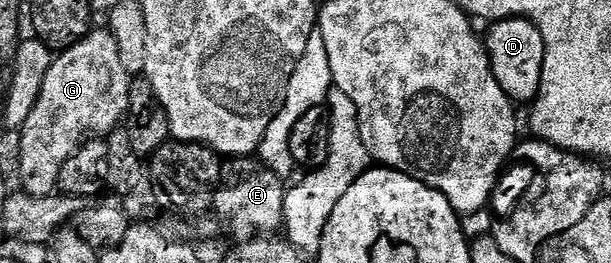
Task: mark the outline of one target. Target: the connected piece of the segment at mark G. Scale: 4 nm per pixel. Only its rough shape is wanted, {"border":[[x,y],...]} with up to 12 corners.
{"border":[[91,30],[44,77],[19,135],[26,194],[50,197],[90,136],[128,115],[116,38]]}

